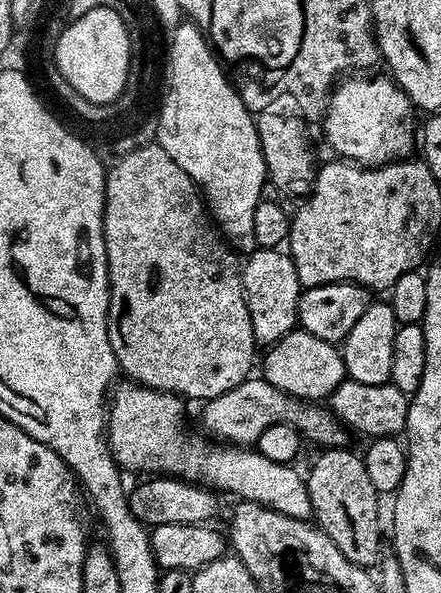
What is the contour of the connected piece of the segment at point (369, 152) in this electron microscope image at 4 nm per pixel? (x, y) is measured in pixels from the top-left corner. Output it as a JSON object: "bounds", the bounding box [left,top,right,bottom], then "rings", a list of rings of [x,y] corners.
{"bounds":[323,72,415,166],"rings":[[[353,72],[342,77],[334,85],[323,111],[325,138],[334,150],[334,155],[363,166],[385,166],[388,162],[399,162],[410,157],[415,150],[415,126],[413,130],[413,101],[401,91],[392,77],[378,72]]]}

